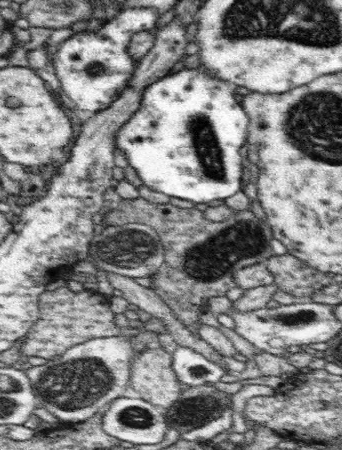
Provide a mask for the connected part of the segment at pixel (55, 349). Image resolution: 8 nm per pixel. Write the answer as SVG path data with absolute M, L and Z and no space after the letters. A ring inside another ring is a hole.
M67 286L54 291L45 290L38 301L40 319L25 335L26 338L20 347L22 357L35 356L51 360L74 345L90 339L119 336L119 327L113 322L115 315L109 311L105 300L108 300L105 295L93 293L88 289L78 293L69 290Z

